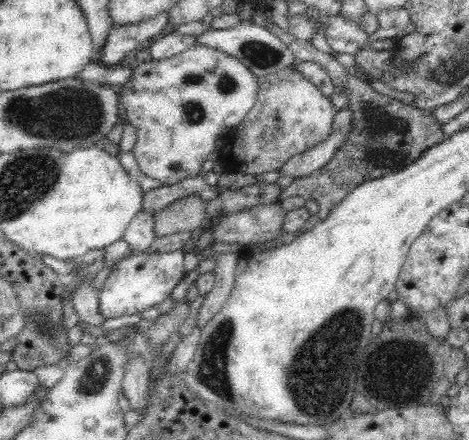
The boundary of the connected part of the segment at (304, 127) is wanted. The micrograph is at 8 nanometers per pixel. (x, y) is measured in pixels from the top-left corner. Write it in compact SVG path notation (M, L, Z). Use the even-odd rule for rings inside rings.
M292 66L257 79L255 103L247 117L233 130L231 139L243 141L243 173L259 175L279 169L290 157L318 146L328 138L338 112L332 100L323 96Z

